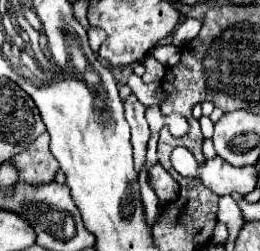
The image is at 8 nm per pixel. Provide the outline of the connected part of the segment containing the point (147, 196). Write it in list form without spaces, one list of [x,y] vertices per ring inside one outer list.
[[[145,164],[139,173],[138,181],[140,185],[141,200],[146,215],[146,221],[150,228],[153,228],[155,218],[159,214],[161,206],[157,195],[148,183]]]

